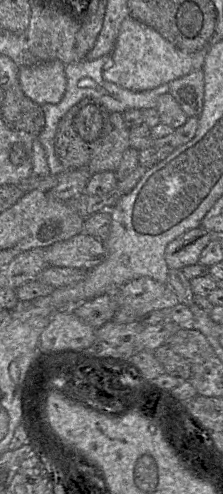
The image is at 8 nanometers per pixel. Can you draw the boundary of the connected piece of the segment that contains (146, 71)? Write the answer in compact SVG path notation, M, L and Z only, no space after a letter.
M128 16L121 23L115 46L110 53L112 65L103 71L103 78L133 92L151 90L187 75L193 70L203 69L207 49L193 53L183 52L165 40L153 28Z

